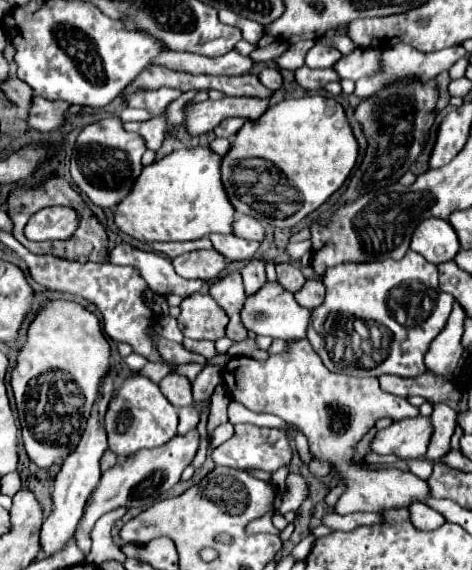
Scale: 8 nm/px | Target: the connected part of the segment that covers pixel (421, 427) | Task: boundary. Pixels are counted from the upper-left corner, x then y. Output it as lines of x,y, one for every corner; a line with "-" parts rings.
411,417
395,421
391,427
377,431
371,441
371,451
379,455
397,455
401,459
417,459
425,455
431,439
431,419

